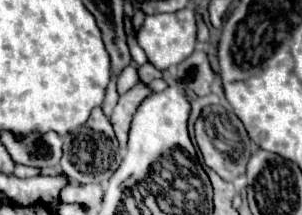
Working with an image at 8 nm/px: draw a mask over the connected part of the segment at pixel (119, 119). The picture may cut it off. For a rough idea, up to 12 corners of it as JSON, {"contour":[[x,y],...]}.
{"contour":[[143,81],[119,97],[109,121],[119,149],[127,149],[127,131],[149,87]]}

